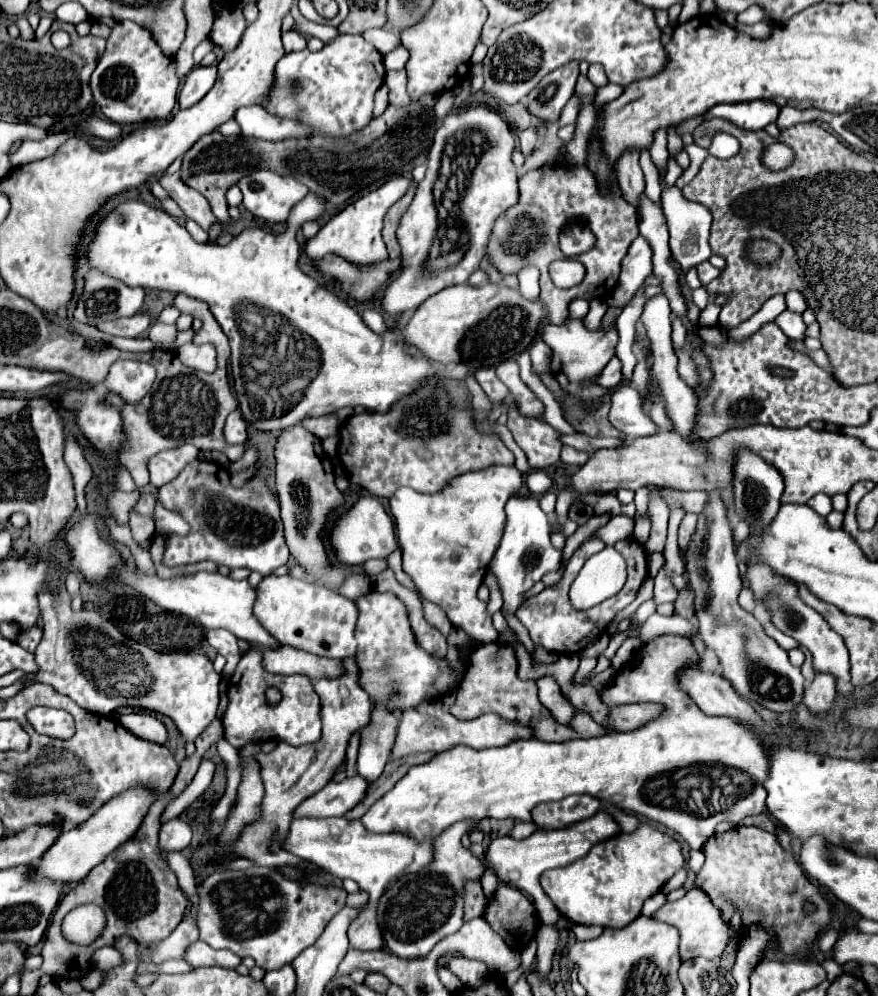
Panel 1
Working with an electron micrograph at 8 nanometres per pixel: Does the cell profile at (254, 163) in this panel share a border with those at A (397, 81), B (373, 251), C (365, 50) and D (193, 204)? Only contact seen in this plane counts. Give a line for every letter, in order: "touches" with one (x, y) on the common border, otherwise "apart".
A: touches (399, 107)
B: touches (380, 186)
C: touches (344, 135)
D: touches (200, 194)

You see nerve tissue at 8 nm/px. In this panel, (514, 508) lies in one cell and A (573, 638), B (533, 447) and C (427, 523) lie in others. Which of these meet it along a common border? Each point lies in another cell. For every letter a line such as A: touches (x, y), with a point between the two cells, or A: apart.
A: touches (519, 606)
B: apart
C: touches (502, 533)

